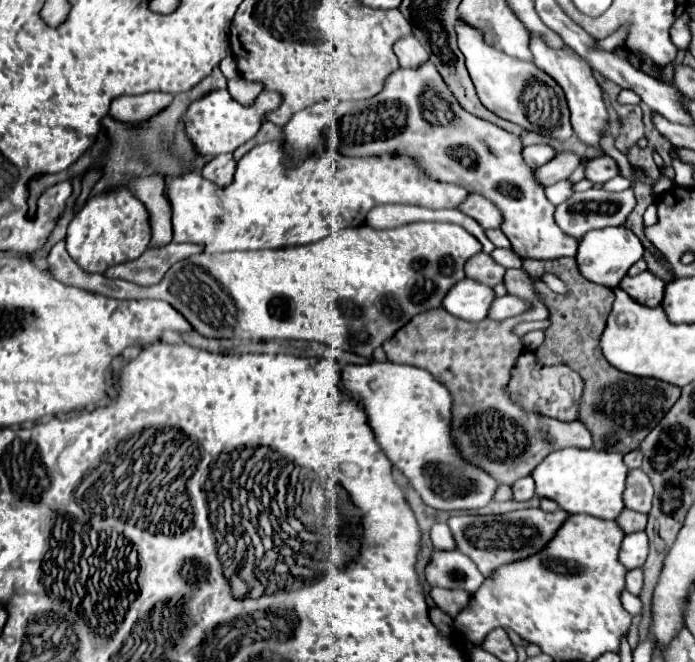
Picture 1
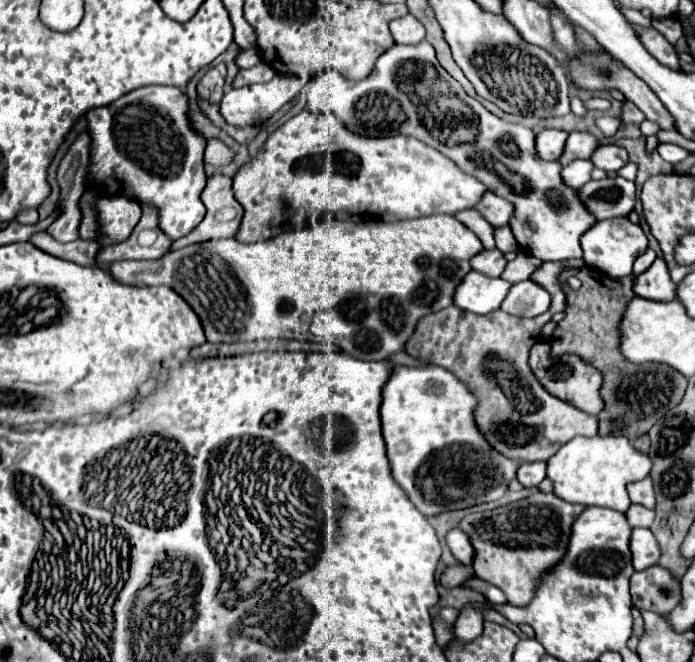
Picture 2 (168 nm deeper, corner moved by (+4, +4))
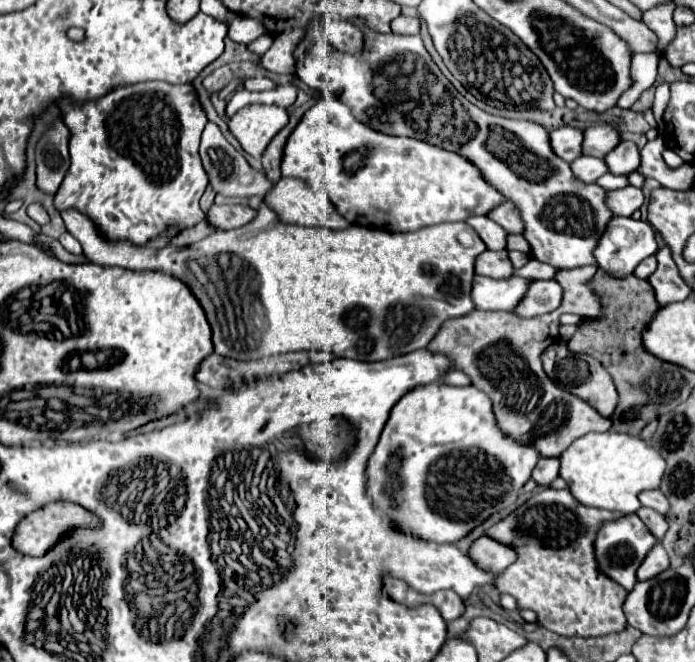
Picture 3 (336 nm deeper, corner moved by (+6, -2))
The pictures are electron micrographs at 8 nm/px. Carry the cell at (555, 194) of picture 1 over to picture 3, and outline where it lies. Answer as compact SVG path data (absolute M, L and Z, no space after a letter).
M579 156L571 164L571 168L573 168L573 174L583 182L595 182L599 176L609 172L605 166L605 160L593 158L593 156Z

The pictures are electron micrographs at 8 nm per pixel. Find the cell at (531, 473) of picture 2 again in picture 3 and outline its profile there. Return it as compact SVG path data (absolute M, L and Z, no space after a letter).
M541 458L533 470L533 480L541 486L549 486L559 476L559 458Z

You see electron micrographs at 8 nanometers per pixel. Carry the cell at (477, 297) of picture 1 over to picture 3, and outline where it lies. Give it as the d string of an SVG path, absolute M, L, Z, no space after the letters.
M475 276L473 280L473 302L477 310L513 310L529 288L527 278L511 276L505 280L493 280L487 276Z

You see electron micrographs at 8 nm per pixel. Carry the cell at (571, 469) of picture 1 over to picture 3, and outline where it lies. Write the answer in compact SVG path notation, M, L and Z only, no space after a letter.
M589 432L575 440L561 456L561 478L567 480L573 496L585 504L631 514L641 508L639 492L659 488L665 474L665 458L643 438L621 432Z

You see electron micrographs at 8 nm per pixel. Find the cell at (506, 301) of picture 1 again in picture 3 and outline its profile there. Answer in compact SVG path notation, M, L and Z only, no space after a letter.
M535 280L531 282L527 296L515 308L515 314L523 318L541 316L557 310L561 300L563 300L563 288L559 286L557 280Z

